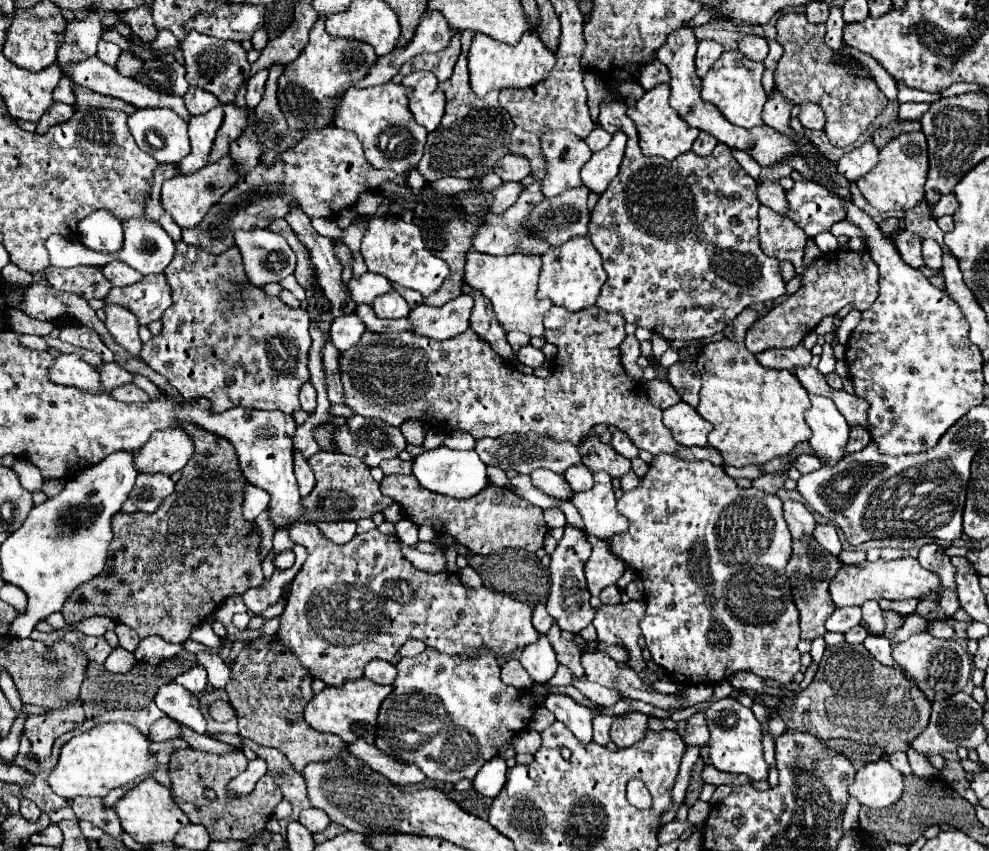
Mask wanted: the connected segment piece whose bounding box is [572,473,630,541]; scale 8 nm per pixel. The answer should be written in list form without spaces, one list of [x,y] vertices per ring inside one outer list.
[[[594,473],[594,487],[572,495],[572,503],[582,515],[584,531],[598,539],[612,539],[618,531],[630,527],[628,519],[616,511],[612,479],[606,473]]]

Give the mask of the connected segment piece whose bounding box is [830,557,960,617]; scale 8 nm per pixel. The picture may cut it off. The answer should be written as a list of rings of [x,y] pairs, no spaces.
[[[910,557],[894,559],[894,561],[878,559],[878,561],[862,561],[860,565],[842,565],[830,583],[830,597],[832,597],[834,607],[860,605],[866,599],[882,599],[882,597],[890,601],[900,601],[900,599],[910,599],[910,597],[920,599],[922,595],[930,591],[940,593],[940,605],[948,617],[952,617],[960,609],[956,591],[944,589],[936,573],[930,573],[928,569],[920,567],[918,559],[910,559]]]

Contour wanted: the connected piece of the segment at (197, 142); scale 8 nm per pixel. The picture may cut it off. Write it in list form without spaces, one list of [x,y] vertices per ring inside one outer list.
[[[222,105],[214,107],[212,111],[208,111],[204,115],[196,115],[190,119],[188,133],[190,133],[192,151],[176,165],[178,173],[182,173],[182,175],[194,173],[208,163],[208,155],[212,151],[216,131],[222,125],[222,123],[218,123],[218,119],[222,119]]]

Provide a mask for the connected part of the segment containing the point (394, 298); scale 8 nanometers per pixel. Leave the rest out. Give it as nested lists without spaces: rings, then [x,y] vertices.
[[[392,291],[392,293],[386,293],[382,297],[378,297],[374,303],[372,303],[376,315],[380,317],[386,317],[386,319],[398,319],[398,317],[408,317],[410,313],[410,307],[408,303],[402,299],[402,295],[398,291]]]

